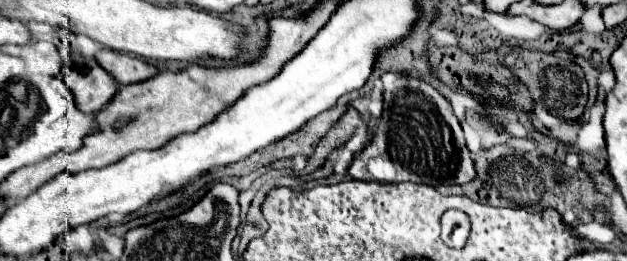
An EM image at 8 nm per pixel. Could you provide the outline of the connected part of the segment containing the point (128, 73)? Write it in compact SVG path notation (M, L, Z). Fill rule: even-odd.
M100 49L94 53L94 59L102 63L102 67L120 83L134 83L134 81L144 81L156 75L156 67L148 65L140 57L128 55L128 53L118 53L112 49Z

